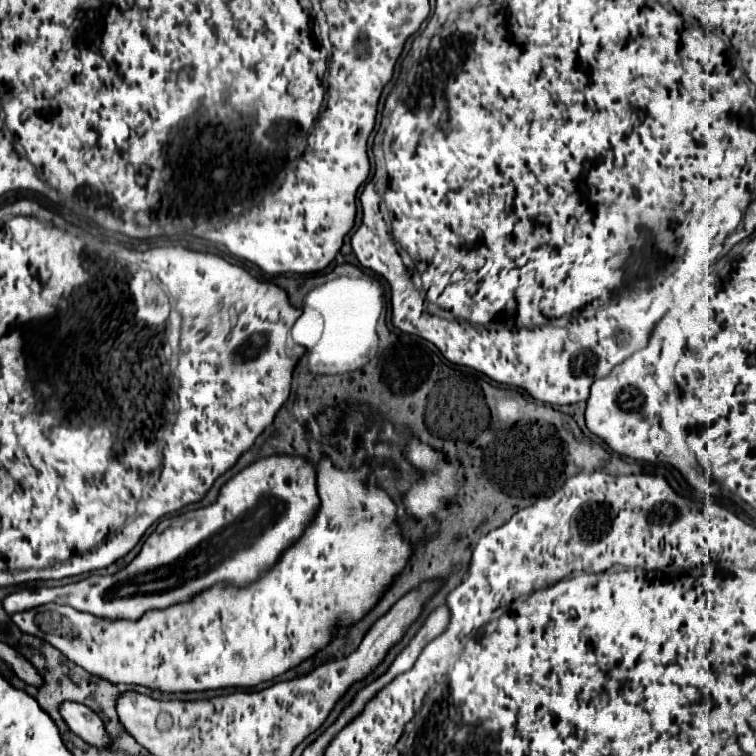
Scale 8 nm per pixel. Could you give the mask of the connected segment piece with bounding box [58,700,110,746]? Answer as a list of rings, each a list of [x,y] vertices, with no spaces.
[[[62,702],[60,704],[60,716],[66,720],[68,728],[78,734],[84,742],[92,744],[92,746],[106,746],[110,740],[104,732],[104,724],[102,720],[84,704],[78,702]]]

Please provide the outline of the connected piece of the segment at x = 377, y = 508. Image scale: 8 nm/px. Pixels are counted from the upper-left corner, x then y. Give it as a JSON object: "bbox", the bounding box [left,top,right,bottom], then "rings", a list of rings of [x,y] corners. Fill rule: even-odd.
{"bbox":[10,458,410,692],"rings":[[[322,458],[320,466],[318,466],[318,496],[320,496],[320,508],[316,514],[316,520],[312,522],[312,528],[308,528],[308,532],[304,532],[304,540],[300,540],[300,544],[296,544],[296,548],[290,548],[288,552],[284,552],[284,556],[280,558],[280,564],[276,568],[272,568],[272,572],[268,572],[268,576],[264,576],[264,580],[260,580],[260,584],[254,584],[252,588],[210,588],[208,592],[204,592],[204,596],[196,596],[196,600],[190,600],[188,604],[178,604],[176,608],[166,608],[160,612],[146,612],[140,620],[130,622],[130,620],[100,620],[92,614],[82,614],[74,608],[68,606],[58,606],[58,604],[44,604],[38,608],[30,608],[24,612],[14,612],[10,614],[12,622],[26,634],[38,636],[46,642],[50,642],[54,648],[58,648],[68,660],[76,662],[78,666],[82,666],[84,670],[88,670],[90,674],[96,674],[100,678],[106,678],[110,682],[122,682],[122,684],[142,684],[148,688],[158,688],[164,692],[196,692],[196,690],[208,690],[208,688],[226,688],[226,686],[256,686],[260,682],[272,680],[274,676],[294,668],[296,664],[300,664],[306,658],[312,658],[316,654],[316,650],[324,648],[330,642],[332,632],[338,628],[344,628],[348,624],[358,622],[382,596],[382,592],[388,588],[388,584],[392,582],[392,578],[404,570],[404,564],[410,556],[410,548],[404,542],[400,530],[394,524],[394,516],[396,516],[396,506],[394,502],[380,490],[376,490],[374,486],[366,484],[366,474],[364,470],[336,470],[330,464],[330,458]]]}

